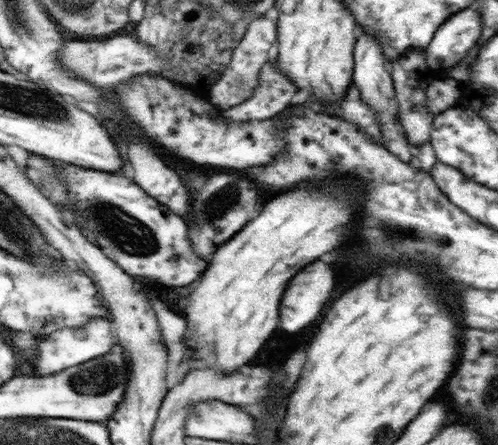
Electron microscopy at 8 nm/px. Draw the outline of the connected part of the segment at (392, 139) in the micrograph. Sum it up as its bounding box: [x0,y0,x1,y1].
[353,34,416,163]

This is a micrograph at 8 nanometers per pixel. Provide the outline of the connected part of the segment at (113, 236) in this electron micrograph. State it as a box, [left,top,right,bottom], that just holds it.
[56,162,208,288]

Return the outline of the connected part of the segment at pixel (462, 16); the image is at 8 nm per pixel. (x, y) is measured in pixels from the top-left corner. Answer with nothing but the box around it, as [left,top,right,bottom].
[426,10,482,70]

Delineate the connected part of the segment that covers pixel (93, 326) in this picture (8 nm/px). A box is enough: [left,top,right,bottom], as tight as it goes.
[34,318,115,376]

